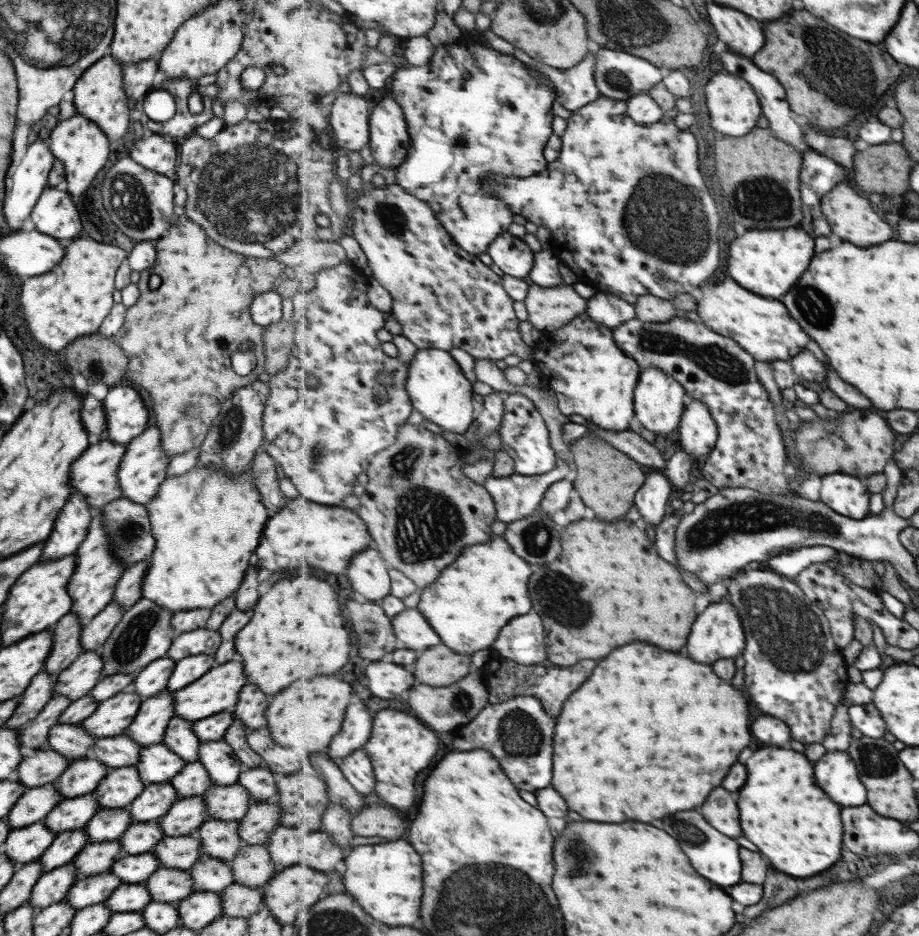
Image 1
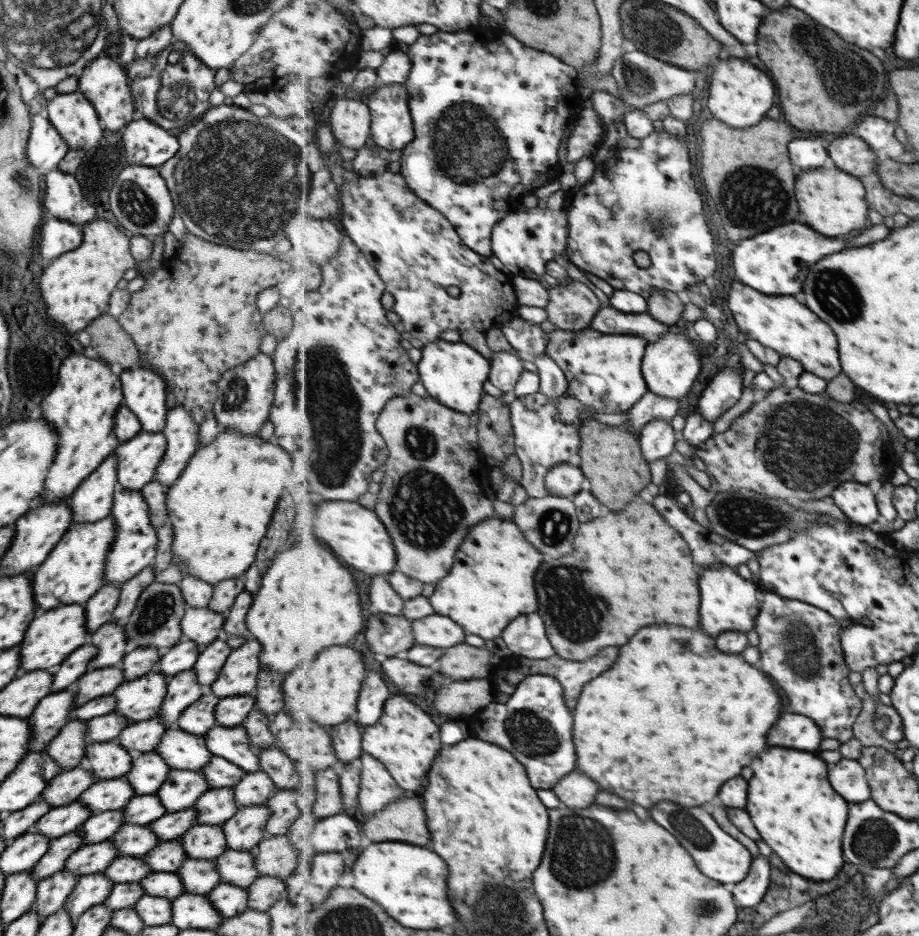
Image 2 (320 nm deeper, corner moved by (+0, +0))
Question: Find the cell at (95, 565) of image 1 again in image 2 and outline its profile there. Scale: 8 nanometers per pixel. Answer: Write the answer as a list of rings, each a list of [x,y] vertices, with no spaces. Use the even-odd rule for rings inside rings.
[[[123,488],[115,490],[110,514],[114,518],[116,533],[105,559],[104,582],[109,585],[119,585],[154,562],[156,529],[150,523],[146,502],[139,491]]]

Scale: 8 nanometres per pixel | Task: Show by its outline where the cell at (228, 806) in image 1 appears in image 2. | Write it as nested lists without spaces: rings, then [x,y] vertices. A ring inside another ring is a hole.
[[[259,770],[244,773],[233,787],[233,798],[237,806],[263,805],[277,791],[273,781]]]

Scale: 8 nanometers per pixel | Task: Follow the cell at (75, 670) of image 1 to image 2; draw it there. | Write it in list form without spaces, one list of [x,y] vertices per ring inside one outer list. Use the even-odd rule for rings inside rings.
[[[106,621],[93,634],[88,642],[95,648],[95,657],[86,666],[86,672],[119,666],[125,655],[125,634],[123,626]]]

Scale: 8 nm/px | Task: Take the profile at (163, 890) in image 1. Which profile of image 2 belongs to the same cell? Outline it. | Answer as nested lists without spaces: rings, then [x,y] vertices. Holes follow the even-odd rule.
[[[183,860],[176,872],[183,885],[184,892],[206,896],[219,884],[219,874],[215,872],[213,860]]]

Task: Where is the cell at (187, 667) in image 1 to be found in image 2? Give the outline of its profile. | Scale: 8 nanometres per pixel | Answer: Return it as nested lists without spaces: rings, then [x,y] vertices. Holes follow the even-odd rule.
[[[222,637],[209,643],[197,656],[192,669],[196,674],[197,685],[204,690],[211,687],[231,650]]]

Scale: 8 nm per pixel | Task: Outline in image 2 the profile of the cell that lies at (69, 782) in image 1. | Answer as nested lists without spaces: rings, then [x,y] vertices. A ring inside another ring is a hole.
[[[113,741],[87,742],[87,745],[84,747],[83,762],[81,762],[81,765],[88,771],[91,771],[97,780],[123,777],[131,768],[133,755]]]

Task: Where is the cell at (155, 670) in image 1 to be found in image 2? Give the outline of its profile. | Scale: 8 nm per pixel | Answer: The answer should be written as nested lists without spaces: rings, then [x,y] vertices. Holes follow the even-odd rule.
[[[182,639],[175,643],[171,649],[162,651],[158,672],[168,678],[178,672],[189,670],[195,664],[200,652],[197,643],[191,642],[189,639]]]

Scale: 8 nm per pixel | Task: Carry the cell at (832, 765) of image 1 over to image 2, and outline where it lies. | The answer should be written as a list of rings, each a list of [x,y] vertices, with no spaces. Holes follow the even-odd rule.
[[[843,758],[833,770],[831,770],[831,784],[833,788],[845,796],[849,802],[863,802],[871,799],[871,786],[867,782],[865,768],[849,758]]]

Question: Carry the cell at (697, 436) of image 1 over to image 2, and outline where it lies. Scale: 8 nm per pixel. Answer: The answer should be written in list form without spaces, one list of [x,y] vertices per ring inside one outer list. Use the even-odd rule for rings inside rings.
[[[727,366],[711,379],[697,403],[709,422],[717,422],[743,396],[743,367]]]

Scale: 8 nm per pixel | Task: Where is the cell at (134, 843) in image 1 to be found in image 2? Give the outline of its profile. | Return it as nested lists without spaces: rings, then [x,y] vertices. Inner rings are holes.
[[[189,807],[177,812],[166,812],[148,826],[161,841],[179,839],[191,826],[196,824],[196,810]]]

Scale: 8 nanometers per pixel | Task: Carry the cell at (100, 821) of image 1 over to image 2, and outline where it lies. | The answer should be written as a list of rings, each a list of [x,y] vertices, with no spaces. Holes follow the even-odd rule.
[[[134,794],[122,809],[122,819],[125,824],[149,825],[165,813],[165,807],[157,795]]]

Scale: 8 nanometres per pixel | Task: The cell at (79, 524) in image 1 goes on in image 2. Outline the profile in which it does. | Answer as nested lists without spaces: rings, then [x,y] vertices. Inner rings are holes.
[[[111,454],[78,484],[68,498],[72,510],[70,526],[75,523],[94,523],[109,516],[112,496],[118,486],[116,458]]]

